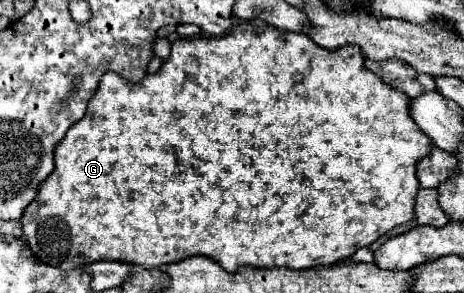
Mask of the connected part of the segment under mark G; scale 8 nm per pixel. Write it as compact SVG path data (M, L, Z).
M242 22L222 36L210 38L180 38L172 42L168 60L162 62L156 74L146 74L142 82L126 82L120 74L106 72L98 90L88 102L88 110L54 150L54 170L40 182L38 194L26 206L20 222L24 240L32 254L64 272L98 260L124 260L146 268L166 266L190 256L202 254L216 260L224 270L240 266L256 268L286 267L292 270L316 268L350 258L358 248L370 246L382 234L414 216L414 202L420 190L416 180L416 162L430 152L430 138L422 134L418 124L408 114L410 98L364 70L364 58L358 46L326 50L314 44L310 36L284 32L266 22Z

